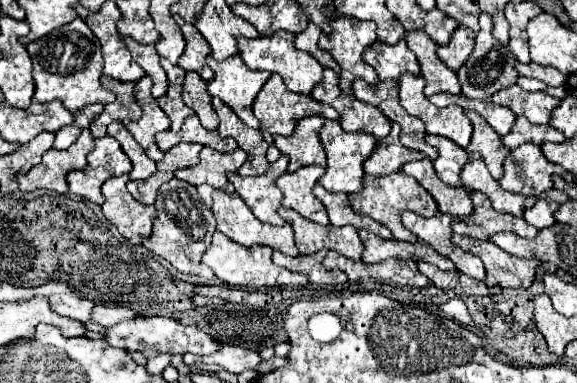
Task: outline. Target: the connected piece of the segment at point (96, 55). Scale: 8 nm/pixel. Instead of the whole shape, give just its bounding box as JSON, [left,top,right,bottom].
[26,18,116,112]

